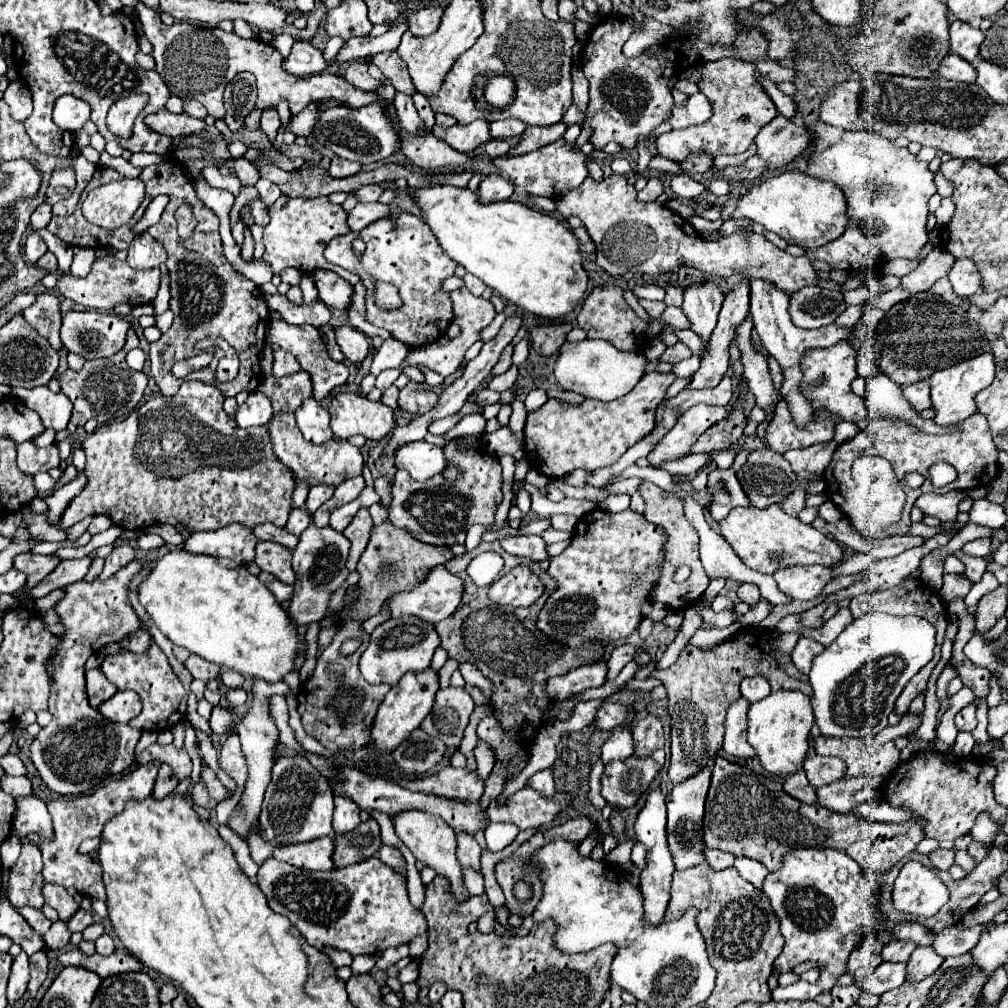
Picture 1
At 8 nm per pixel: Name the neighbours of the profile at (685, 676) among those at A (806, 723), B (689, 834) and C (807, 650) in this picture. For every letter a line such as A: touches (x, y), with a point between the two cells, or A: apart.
A: touches (792, 689)
B: touches (693, 773)
C: touches (794, 646)

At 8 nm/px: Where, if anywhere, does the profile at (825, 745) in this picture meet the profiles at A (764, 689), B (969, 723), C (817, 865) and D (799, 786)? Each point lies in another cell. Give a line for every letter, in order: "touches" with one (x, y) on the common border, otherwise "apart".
A: apart
B: apart
C: apart
D: apart

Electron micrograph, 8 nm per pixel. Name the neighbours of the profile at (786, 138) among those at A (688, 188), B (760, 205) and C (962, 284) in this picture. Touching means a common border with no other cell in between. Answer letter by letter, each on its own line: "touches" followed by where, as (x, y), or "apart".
A: apart
B: touches (780, 170)
C: apart

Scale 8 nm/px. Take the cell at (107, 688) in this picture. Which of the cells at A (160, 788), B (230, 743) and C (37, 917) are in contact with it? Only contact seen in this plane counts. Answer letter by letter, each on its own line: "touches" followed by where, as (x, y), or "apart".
A: apart
B: apart
C: apart

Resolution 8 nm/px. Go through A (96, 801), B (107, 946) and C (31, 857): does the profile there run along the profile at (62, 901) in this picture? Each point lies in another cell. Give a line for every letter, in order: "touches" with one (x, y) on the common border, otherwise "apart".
A: touches (57, 885)
B: apart
C: touches (43, 893)

